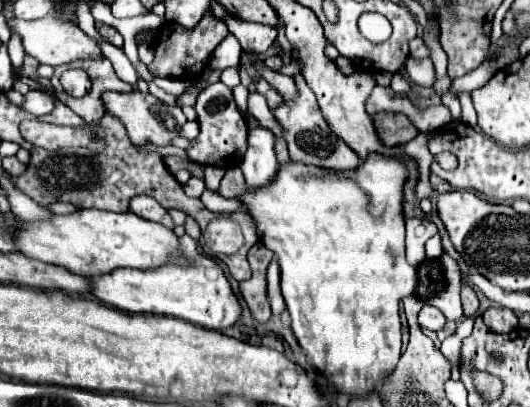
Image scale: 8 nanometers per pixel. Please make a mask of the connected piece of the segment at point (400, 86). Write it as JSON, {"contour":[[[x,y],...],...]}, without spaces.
{"contour":[[[395,73],[393,79],[391,79],[391,89],[393,89],[395,93],[405,93],[405,95],[409,95],[411,85],[409,85],[409,81],[407,81],[401,73]]]}

